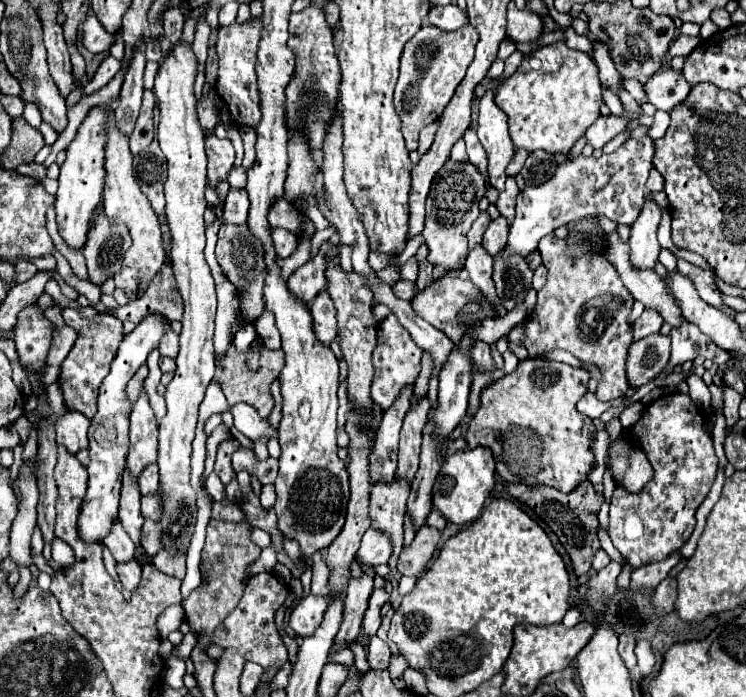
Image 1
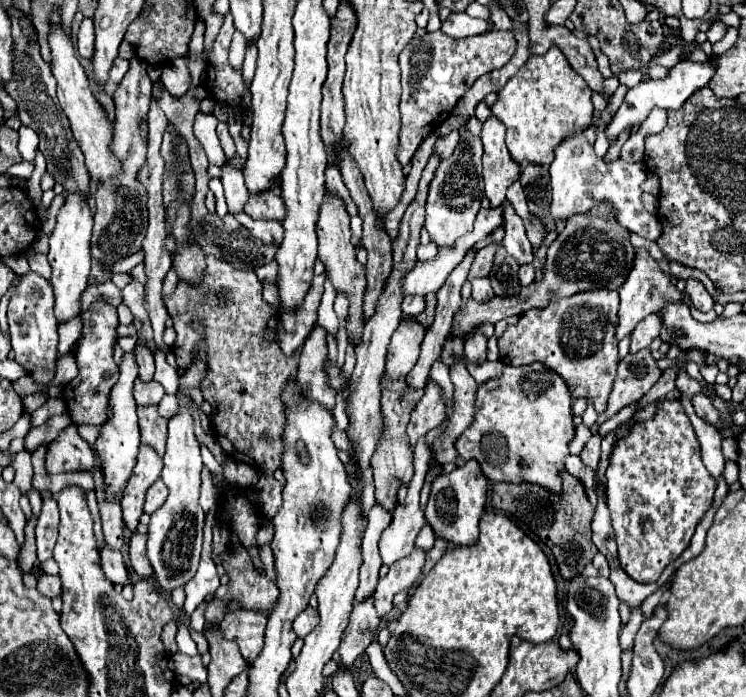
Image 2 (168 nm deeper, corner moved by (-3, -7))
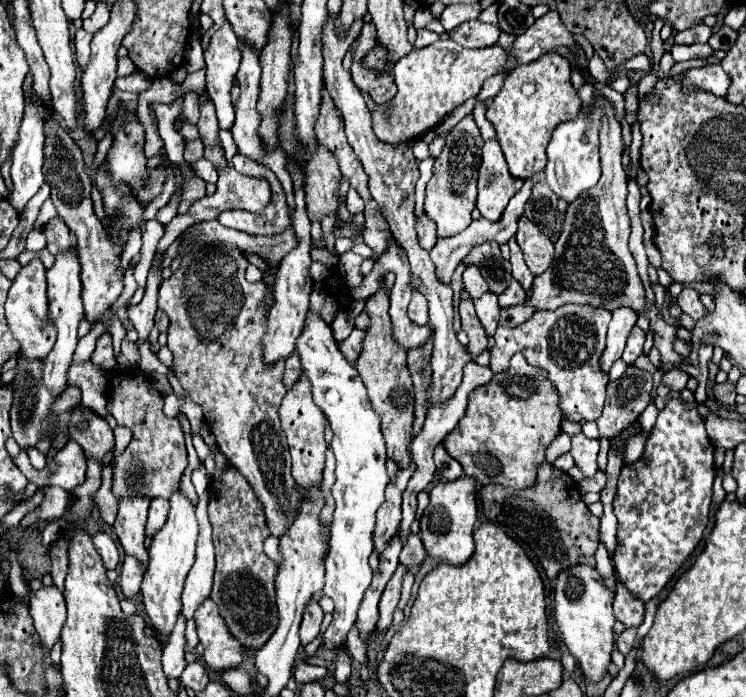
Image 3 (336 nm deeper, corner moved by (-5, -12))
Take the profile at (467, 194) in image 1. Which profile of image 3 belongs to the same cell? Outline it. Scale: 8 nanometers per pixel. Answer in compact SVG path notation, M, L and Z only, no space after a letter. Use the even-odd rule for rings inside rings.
M471 114L465 116L445 138L443 152L435 160L433 176L425 192L425 212L431 220L435 220L439 238L455 236L457 232L461 232L471 224L471 212L475 208L475 196L477 196L477 172L481 164L481 148L483 138Z

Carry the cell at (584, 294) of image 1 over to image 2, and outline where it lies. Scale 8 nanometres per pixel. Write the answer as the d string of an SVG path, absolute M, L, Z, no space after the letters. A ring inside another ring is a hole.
M609 289L581 291L573 297L553 299L547 307L529 309L521 315L517 325L509 325L499 339L499 355L507 365L531 365L541 361L557 371L571 385L573 397L591 397L597 413L607 409L609 393L613 389L619 351L617 351L617 325L619 325L619 293Z

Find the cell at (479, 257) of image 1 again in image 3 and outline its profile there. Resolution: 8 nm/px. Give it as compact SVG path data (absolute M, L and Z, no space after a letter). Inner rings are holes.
M493 292L483 294L479 300L475 300L475 310L487 336L493 336L497 328L497 320L499 320L499 310L501 310L497 304L497 296Z

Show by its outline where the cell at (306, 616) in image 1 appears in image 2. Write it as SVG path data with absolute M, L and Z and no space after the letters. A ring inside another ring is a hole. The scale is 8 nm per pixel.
M307 607L307 609L295 619L295 623L293 623L293 631L297 633L297 637L305 639L305 637L317 627L317 623L319 623L319 615L317 615L317 611L315 611L313 607Z

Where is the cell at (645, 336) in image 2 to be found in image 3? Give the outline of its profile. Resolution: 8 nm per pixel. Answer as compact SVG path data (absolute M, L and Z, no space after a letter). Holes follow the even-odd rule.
M633 326L631 334L629 334L629 338L627 338L627 346L625 346L625 350L623 350L623 356L621 356L621 358L625 360L625 364L633 364L635 358L643 354L643 342L645 342L643 330L641 330L639 326Z

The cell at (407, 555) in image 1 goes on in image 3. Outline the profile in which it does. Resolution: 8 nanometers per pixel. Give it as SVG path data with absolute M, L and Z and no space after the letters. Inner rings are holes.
M399 566L395 570L395 574L391 576L391 580L389 580L389 584L387 584L387 588L385 588L383 596L381 596L381 602L379 602L379 622L375 626L377 634L383 634L391 626L391 622L393 622L393 610L395 610L395 606L399 602L399 592L401 592L401 582L403 582L405 572L407 572L407 568Z

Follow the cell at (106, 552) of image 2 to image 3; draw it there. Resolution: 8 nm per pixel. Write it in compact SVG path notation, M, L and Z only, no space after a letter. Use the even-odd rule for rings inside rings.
M97 532L97 534L93 536L93 544L95 544L99 556L103 558L105 568L115 570L117 564L119 564L119 552L117 552L117 546L115 546L113 538L111 538L109 534L105 534L105 532Z

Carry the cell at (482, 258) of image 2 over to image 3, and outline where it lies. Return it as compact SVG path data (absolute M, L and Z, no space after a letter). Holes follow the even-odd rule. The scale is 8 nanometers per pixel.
M467 266L463 272L463 282L465 282L465 290L469 292L469 296L473 300L477 300L479 296L483 296L485 292L489 292L487 282L483 280L483 276L479 274L479 268L475 266Z

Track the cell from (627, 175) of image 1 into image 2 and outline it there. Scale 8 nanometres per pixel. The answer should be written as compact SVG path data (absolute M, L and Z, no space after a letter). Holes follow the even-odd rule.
M575 133L573 137L557 145L555 161L551 163L549 173L551 173L551 193L553 193L553 201L549 205L549 217L553 223L557 221L565 223L573 215L585 215L595 205L611 201L615 209L615 219L617 223L621 223L621 227L649 241L657 241L661 237L661 223L657 221L657 217L645 211L641 201L643 195L641 185L647 179L647 167L643 161L627 163L623 159L615 159L607 163L595 155L593 147L585 141L583 133Z

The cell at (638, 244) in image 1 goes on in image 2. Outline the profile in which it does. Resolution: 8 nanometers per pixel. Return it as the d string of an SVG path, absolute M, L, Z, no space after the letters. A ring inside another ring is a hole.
M637 249L635 253L635 261L633 261L633 269L629 271L625 283L619 289L619 297L621 297L621 319L619 319L619 327L617 327L617 339L623 339L625 335L629 335L633 331L633 327L645 319L645 315L649 313L659 313L661 307L669 301L669 299L677 299L681 301L681 291L671 283L669 275L665 275L659 267L659 263L649 255L647 249Z

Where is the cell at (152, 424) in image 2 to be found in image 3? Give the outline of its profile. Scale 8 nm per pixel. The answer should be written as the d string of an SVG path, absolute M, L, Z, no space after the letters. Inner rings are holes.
M121 368L115 370L115 376L111 378L111 392L107 398L107 410L109 414L117 420L119 426L127 426L133 432L133 440L125 448L121 456L115 456L111 466L113 466L113 494L115 498L125 498L125 496L143 496L147 500L153 498L171 498L171 494L179 486L179 478L183 470L187 468L187 450L185 450L185 438L183 430L179 426L177 418L167 418L163 414L163 398L161 392L149 382L149 374L145 374L139 368Z

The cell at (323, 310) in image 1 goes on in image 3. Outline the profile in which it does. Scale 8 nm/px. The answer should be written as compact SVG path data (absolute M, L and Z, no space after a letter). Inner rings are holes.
M301 376L295 388L291 388L285 394L283 404L279 408L279 416L281 416L283 432L287 434L287 442L293 458L293 478L297 486L303 490L319 486L323 480L323 468L325 468L327 444L323 440L323 430L327 426L327 420L323 420L323 414L319 412L319 408L315 408L315 402L311 400L311 388L307 388L305 376Z

